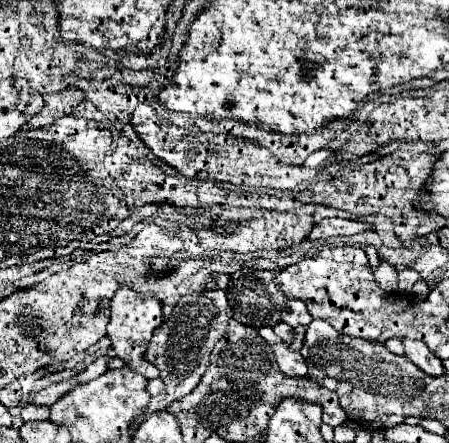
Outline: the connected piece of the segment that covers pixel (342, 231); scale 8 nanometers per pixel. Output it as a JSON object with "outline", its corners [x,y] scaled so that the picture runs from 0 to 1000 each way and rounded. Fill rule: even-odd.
{"outline":[[[724,494],[693,517],[688,540],[728,540],[742,530],[786,530],[786,526],[817,521],[817,517],[831,517],[831,508],[817,499],[800,503],[782,494]]]}

